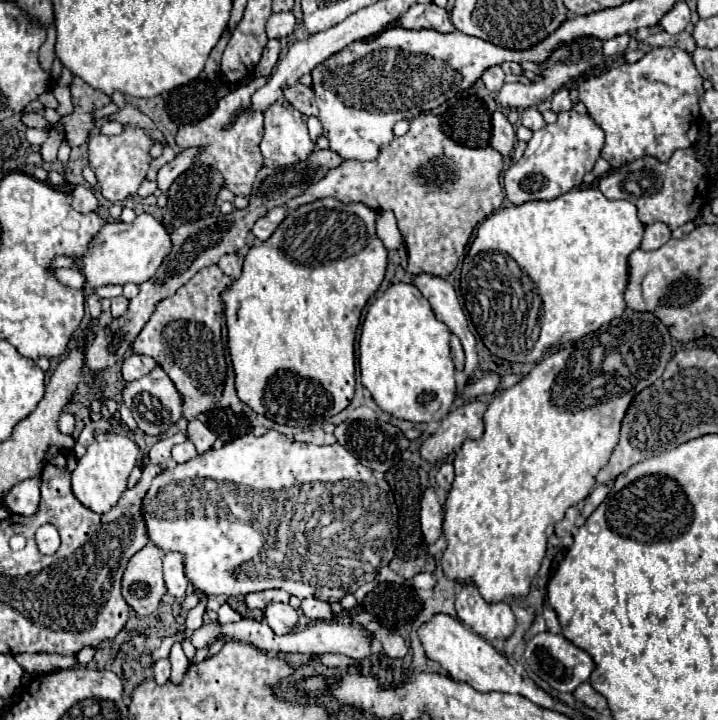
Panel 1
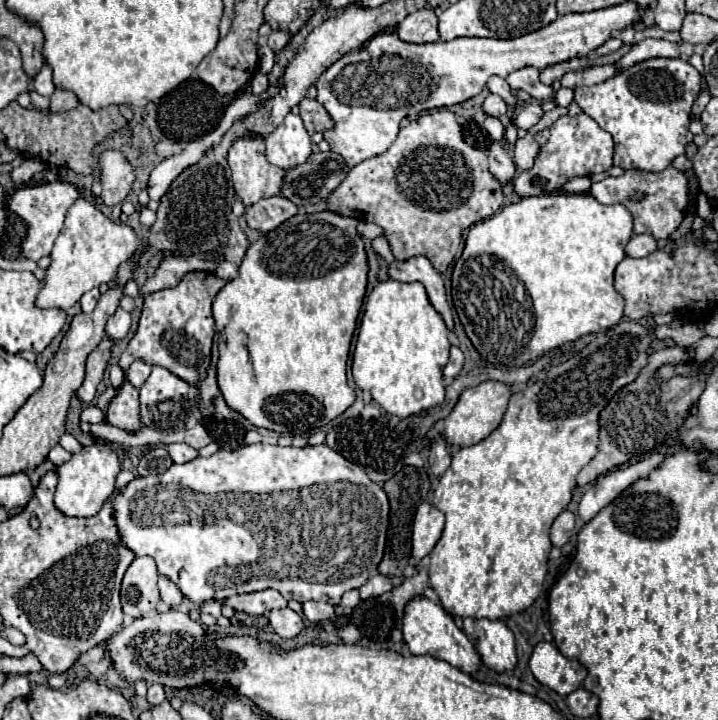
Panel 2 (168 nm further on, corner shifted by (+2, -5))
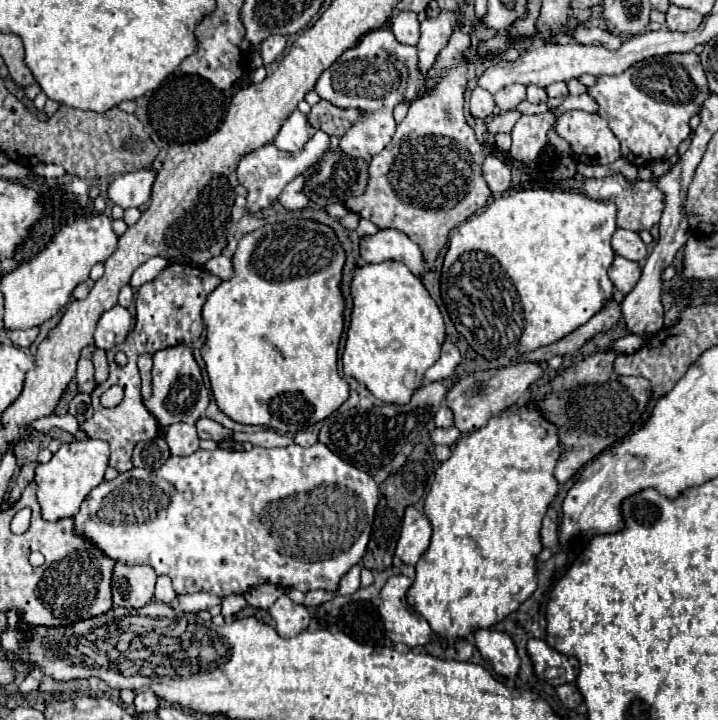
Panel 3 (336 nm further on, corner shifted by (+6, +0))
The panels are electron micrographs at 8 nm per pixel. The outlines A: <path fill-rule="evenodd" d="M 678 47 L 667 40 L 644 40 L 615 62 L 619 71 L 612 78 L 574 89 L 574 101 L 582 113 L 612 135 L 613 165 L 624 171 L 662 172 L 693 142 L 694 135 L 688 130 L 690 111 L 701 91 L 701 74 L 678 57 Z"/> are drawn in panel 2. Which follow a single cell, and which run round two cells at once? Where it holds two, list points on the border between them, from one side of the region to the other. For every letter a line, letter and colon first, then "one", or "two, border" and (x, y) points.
A: two, border (677, 57), (650, 57), (619, 71)

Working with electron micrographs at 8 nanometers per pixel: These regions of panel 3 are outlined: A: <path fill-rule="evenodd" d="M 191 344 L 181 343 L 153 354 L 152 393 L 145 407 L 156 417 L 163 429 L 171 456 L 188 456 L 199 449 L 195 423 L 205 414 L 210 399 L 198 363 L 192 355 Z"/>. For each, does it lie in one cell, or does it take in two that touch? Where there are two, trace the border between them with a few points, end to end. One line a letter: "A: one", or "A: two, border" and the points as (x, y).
A: two, border (194, 425), (178, 421), (169, 424), (163, 429)

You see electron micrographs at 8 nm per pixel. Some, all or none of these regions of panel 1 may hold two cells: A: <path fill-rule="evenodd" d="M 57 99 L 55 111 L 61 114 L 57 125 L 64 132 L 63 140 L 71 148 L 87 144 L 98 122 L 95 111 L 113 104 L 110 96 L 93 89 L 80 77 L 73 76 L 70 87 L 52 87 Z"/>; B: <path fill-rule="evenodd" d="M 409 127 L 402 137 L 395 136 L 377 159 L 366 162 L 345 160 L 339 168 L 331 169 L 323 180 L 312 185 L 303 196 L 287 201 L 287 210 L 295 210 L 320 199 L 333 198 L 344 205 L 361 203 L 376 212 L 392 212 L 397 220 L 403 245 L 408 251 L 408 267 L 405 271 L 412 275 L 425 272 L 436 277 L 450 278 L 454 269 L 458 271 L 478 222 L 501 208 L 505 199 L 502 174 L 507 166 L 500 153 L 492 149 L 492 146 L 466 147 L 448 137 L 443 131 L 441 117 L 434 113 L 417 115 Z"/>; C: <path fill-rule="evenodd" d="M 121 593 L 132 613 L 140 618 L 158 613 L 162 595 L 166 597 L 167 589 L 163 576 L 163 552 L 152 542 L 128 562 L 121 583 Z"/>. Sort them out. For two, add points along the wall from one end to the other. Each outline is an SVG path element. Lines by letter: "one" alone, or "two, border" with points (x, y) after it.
A: two, border (69, 88), (72, 110), (67, 114), (61, 115)
B: one
C: one

